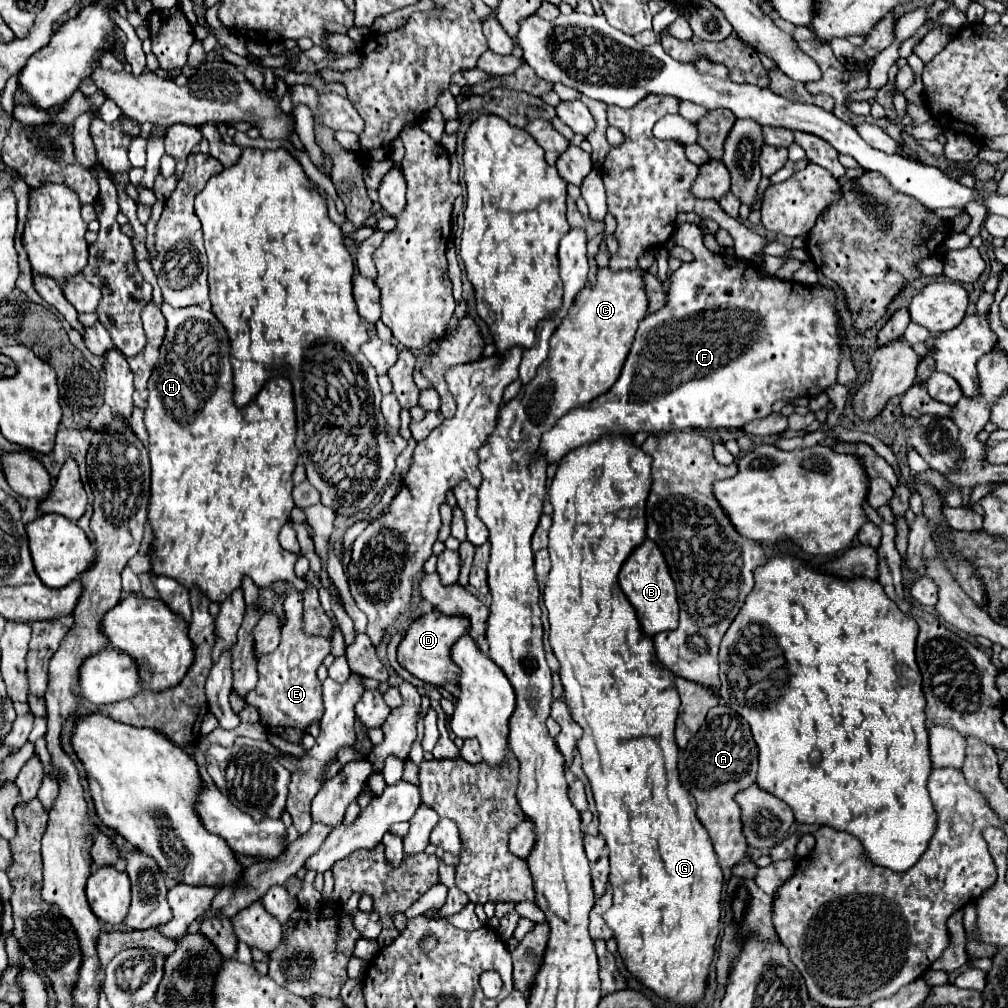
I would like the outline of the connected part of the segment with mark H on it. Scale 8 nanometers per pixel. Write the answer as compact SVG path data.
M162 304L160 308L168 328L160 348L160 364L148 382L150 396L144 412L152 466L148 502L148 522L154 536L150 542L152 574L174 578L188 590L196 586L210 602L218 604L242 586L244 576L250 576L256 588L286 580L303 592L307 582L294 574L294 564L300 554L286 552L278 542L278 532L294 508L292 470L298 460L298 450L294 444L296 416L292 386L286 378L278 376L262 388L256 400L238 410L232 400L230 340L212 310L200 306L178 310L170 304Z

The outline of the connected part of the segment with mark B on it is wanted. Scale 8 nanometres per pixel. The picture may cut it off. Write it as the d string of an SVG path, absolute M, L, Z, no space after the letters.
M646 540L640 548L636 548L628 560L624 562L620 574L620 588L626 594L626 598L630 600L630 604L636 610L638 622L642 632L648 638L654 638L658 632L666 632L666 630L674 630L678 628L678 600L676 600L676 586L674 580L668 572L666 560L660 552L660 548L656 544L652 544L650 540Z

